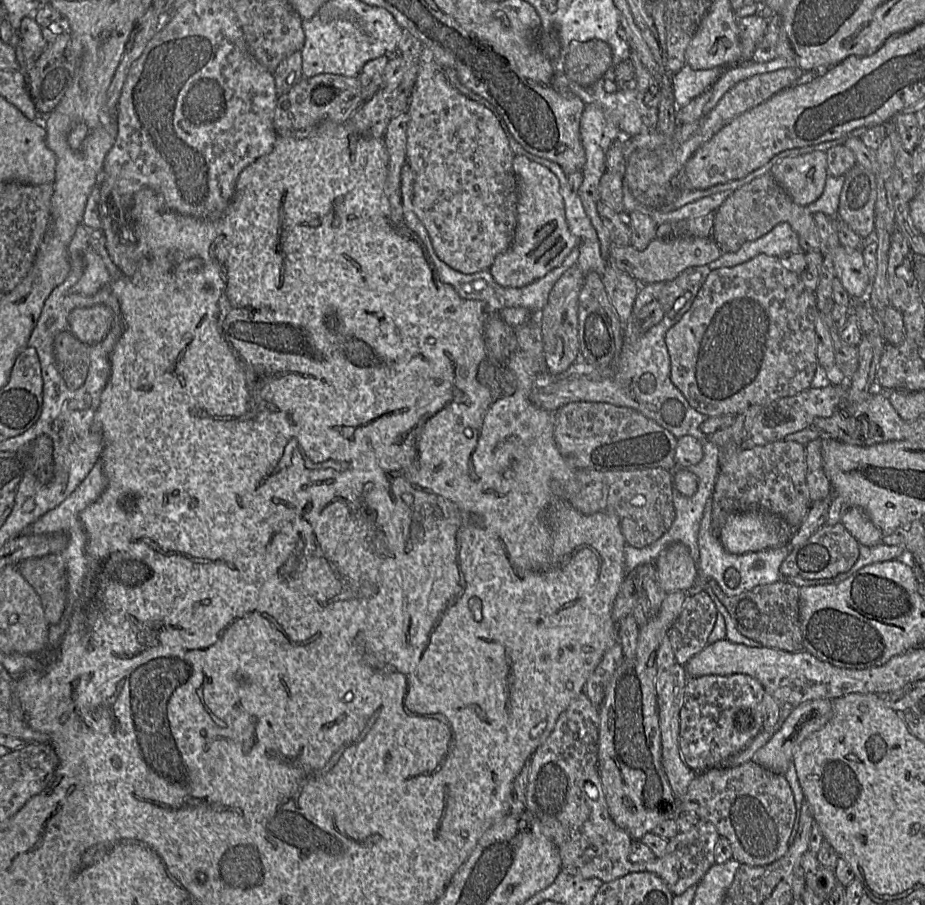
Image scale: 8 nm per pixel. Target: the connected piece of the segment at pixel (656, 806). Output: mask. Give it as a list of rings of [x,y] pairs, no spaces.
[[[686,592],[667,593],[659,612],[640,628],[636,655],[624,658],[606,689],[599,708],[598,770],[608,811],[633,841],[661,822],[676,817],[677,799],[662,763],[657,700],[657,652],[686,600]]]

